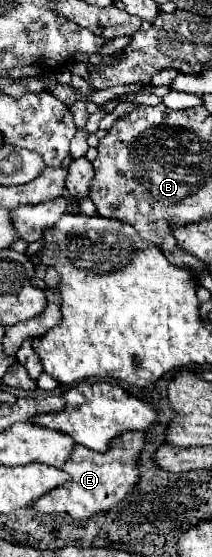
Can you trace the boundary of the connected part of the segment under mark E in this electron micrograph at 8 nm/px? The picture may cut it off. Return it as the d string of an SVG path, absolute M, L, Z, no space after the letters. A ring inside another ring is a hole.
M143 431L123 433L111 441L111 447L105 453L95 453L87 447L75 445L71 459L61 467L69 473L69 481L37 499L31 507L37 513L69 513L73 519L87 519L99 511L109 511L131 493L131 487L137 483L135 459L143 447Z

